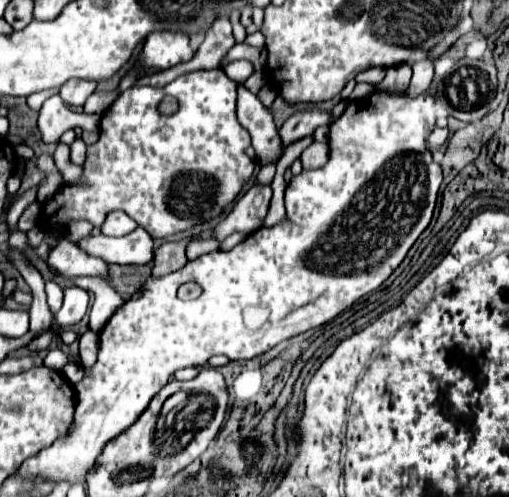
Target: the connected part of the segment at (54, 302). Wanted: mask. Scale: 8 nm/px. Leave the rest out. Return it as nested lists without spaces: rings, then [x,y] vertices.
[[[46,281],[45,291],[47,291],[49,310],[51,310],[51,314],[55,314],[61,308],[61,304],[63,304],[63,290],[55,284],[55,281]]]

